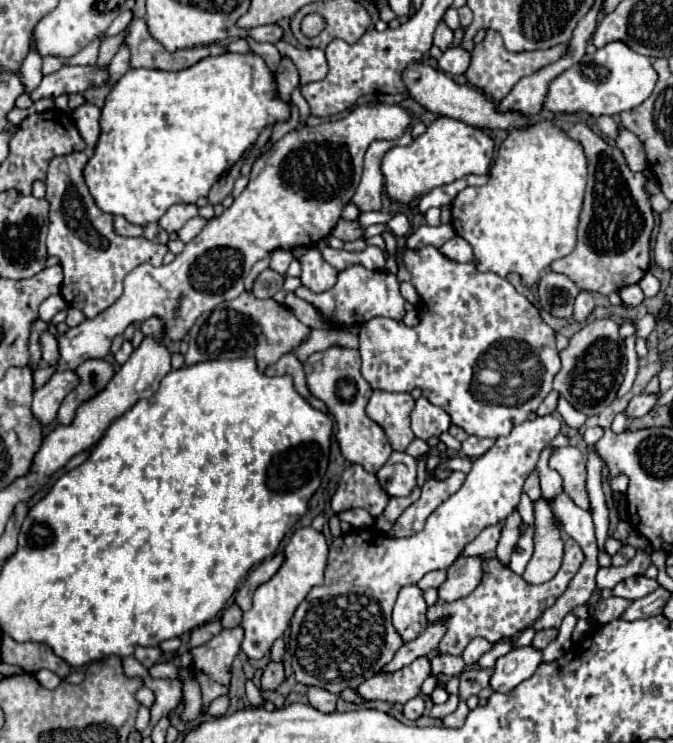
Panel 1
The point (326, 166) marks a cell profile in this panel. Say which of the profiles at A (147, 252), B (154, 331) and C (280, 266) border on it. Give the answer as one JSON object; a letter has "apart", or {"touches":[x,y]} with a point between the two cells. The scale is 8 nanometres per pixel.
{"A":{"touches":[123,287]},"B":{"touches":[161,323]},"C":{"touches":[279,248]}}

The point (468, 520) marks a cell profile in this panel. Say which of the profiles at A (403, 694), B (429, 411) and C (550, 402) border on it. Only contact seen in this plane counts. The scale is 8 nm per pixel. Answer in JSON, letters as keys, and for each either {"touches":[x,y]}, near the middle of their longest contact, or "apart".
{"A":{"touches":[366,679]},"B":"apart","C":{"touches":[546,415]}}

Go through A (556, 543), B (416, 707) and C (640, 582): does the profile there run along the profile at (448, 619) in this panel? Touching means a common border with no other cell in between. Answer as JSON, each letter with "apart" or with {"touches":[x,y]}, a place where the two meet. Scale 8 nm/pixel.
{"A":{"touches":[555,574]},"B":"apart","C":"apart"}

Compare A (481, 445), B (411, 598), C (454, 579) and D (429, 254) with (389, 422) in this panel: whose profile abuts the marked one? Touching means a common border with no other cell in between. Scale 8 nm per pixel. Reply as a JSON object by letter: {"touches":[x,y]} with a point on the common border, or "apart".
{"A":"apart","B":"apart","C":"apart","D":{"touches":[392,391]}}

